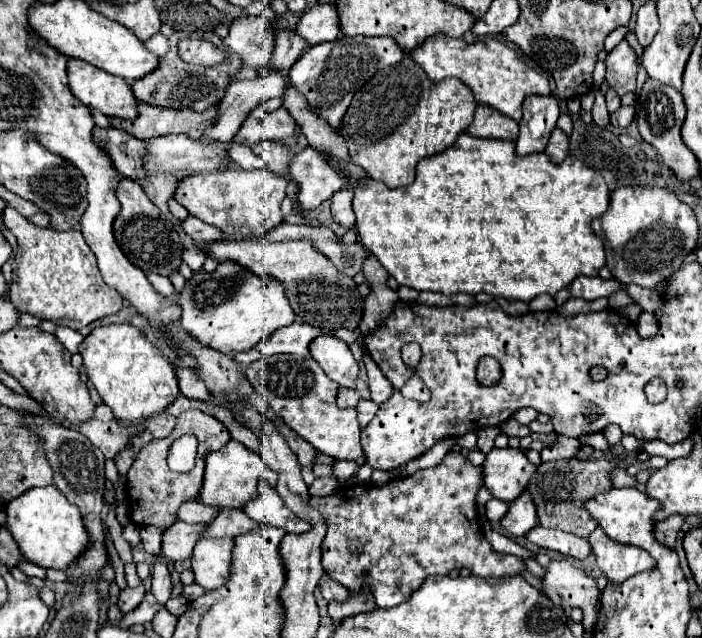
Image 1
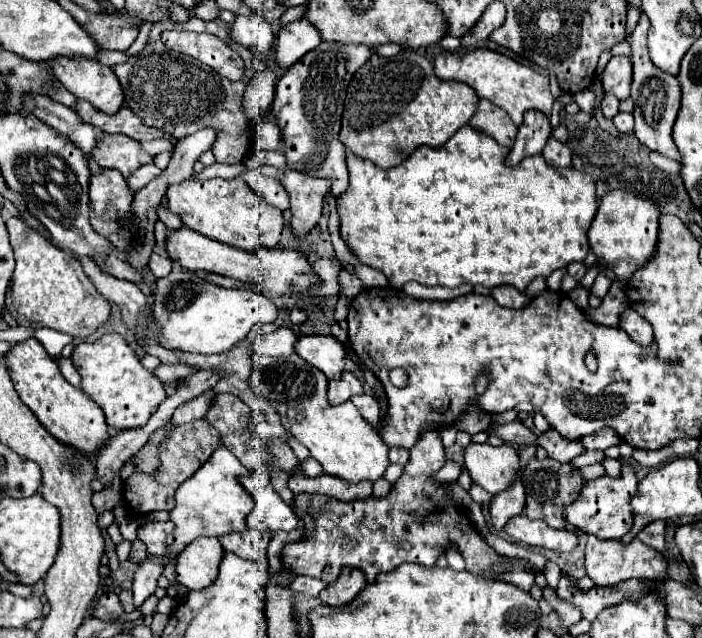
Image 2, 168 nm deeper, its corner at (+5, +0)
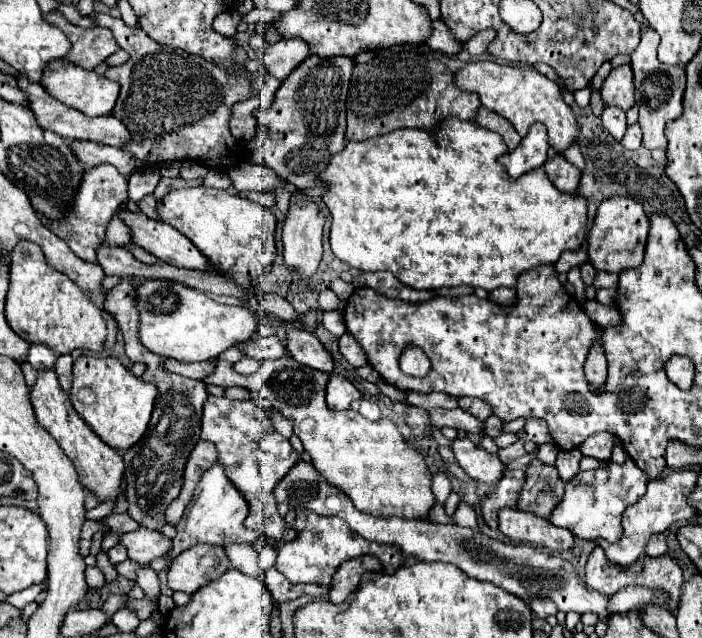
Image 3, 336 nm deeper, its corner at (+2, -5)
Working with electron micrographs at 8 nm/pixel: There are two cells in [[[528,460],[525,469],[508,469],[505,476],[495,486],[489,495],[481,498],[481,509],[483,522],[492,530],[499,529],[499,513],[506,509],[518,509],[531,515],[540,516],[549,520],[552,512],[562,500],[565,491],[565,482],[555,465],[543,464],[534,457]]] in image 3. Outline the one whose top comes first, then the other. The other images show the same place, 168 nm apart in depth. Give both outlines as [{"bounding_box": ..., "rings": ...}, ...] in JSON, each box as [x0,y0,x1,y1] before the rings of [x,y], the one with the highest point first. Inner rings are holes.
[{"bounding_box":[517,457,565,520],"rings":[[[534,457],[530,459],[517,509],[549,520],[564,496],[565,482],[555,465],[543,464]]]},{"bounding_box":[481,469,525,530],"rings":[[[508,469],[494,490],[481,498],[483,522],[492,530],[499,529],[499,513],[502,510],[506,508],[517,509],[525,480],[525,469]]]}]

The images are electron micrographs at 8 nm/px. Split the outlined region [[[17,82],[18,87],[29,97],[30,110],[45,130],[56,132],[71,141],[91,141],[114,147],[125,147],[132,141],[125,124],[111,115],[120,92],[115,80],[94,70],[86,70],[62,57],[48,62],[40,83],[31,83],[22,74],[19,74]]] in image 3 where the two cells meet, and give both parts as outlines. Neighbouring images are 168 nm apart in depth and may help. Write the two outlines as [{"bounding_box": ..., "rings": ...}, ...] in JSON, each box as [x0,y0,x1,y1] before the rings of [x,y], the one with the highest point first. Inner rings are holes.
[{"bounding_box":[40,57,120,117],"rings":[[[65,57],[48,62],[44,67],[40,83],[52,97],[91,117],[111,115],[120,92],[120,86],[115,80],[110,80],[94,70],[86,70],[86,68],[77,66],[65,60]]]},{"bounding_box":[17,74,132,147],"rings":[[[19,74],[17,79],[18,87],[22,89],[23,93],[29,97],[29,108],[36,115],[36,119],[42,128],[56,132],[63,137],[80,141],[98,142],[99,144],[106,144],[114,147],[125,147],[126,144],[132,141],[130,131],[126,129],[125,124],[112,115],[91,117],[84,114],[84,112],[77,108],[70,107],[61,102],[46,92],[46,89],[41,83],[31,83],[27,78]]]}]

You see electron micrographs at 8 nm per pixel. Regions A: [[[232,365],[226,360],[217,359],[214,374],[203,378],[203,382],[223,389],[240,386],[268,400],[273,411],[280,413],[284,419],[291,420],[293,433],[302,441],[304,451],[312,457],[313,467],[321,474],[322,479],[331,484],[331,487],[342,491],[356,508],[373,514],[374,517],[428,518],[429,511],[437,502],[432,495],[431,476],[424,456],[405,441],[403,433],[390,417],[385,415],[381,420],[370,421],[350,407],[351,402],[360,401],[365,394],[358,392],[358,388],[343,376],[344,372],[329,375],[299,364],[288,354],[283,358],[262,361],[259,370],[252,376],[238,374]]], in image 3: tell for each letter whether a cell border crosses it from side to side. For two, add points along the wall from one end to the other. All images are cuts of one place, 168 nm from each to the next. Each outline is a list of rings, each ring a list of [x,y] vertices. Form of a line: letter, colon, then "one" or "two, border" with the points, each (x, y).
A: two, border (329, 375), (325, 386), (326, 404), (335, 410), (349, 407)

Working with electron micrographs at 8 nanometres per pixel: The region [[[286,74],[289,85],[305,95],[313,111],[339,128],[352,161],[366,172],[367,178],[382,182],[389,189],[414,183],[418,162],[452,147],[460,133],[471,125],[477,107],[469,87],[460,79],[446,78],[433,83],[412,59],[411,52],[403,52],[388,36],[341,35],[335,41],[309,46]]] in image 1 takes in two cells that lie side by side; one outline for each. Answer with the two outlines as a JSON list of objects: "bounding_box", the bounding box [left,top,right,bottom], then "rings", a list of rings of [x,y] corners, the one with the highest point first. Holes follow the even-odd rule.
[{"bounding_box":[287,36,405,128],"rings":[[[339,36],[335,41],[318,43],[300,56],[287,72],[289,85],[305,95],[308,104],[332,127],[340,128],[353,95],[378,71],[399,63],[405,55],[398,43],[388,36]]]},{"bounding_box":[339,52,476,189],"rings":[[[405,52],[399,63],[378,71],[353,95],[339,131],[347,143],[352,161],[366,172],[367,178],[382,182],[389,189],[397,189],[414,183],[416,167],[421,159],[454,145],[460,133],[465,132],[474,120],[476,107],[472,92],[460,79],[446,78],[433,83],[419,63],[412,59],[411,52]]]}]

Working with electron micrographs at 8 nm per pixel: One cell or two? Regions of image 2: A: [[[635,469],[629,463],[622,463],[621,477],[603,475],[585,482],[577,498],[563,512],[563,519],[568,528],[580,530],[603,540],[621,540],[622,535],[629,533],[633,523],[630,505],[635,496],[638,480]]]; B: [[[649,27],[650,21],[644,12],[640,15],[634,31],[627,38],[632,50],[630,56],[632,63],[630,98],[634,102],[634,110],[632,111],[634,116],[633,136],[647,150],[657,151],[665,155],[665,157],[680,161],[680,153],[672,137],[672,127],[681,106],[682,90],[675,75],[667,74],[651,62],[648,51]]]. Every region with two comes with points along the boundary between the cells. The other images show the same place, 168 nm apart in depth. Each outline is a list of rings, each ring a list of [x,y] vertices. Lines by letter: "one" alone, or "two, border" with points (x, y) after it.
A: one
B: one

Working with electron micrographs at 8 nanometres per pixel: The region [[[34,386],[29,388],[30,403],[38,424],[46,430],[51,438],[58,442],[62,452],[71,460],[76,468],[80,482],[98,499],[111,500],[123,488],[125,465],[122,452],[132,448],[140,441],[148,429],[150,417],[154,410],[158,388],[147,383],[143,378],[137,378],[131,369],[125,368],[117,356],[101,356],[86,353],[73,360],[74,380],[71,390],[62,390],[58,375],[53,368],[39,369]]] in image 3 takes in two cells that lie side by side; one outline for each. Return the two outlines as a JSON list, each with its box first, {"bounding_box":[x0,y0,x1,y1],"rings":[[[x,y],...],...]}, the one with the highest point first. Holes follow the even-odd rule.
[{"bounding_box":[70,353,158,451],"rings":[[[86,353],[73,360],[74,380],[70,400],[86,424],[112,448],[125,451],[140,441],[148,429],[158,388],[137,378],[117,356]]]},{"bounding_box":[29,368,125,500],"rings":[[[53,368],[39,369],[34,386],[29,388],[30,403],[38,424],[46,430],[51,438],[58,442],[62,452],[76,468],[80,482],[98,499],[111,500],[123,488],[125,465],[121,451],[106,444],[74,409],[69,392],[62,390],[58,375]]]}]

